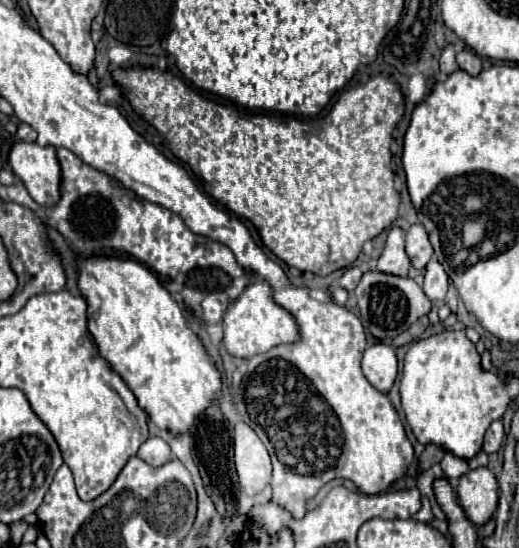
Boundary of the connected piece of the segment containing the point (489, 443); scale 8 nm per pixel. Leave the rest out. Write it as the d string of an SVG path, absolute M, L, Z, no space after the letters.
M497 420L497 422L493 422L493 424L489 426L489 430L487 430L487 434L485 434L483 450L485 450L487 454L497 452L499 446L501 446L501 442L503 442L503 424Z

